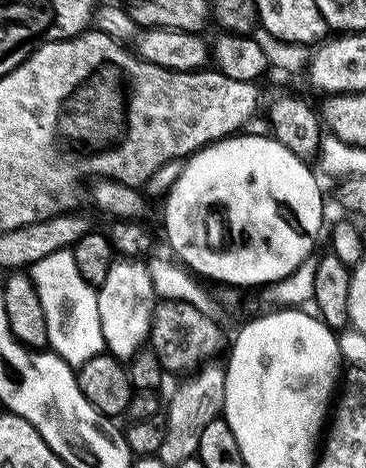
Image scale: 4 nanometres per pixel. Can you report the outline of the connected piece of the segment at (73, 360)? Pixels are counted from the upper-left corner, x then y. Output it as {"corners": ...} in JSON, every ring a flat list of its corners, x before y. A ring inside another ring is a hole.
{"corners":[[72,249,60,250,39,260,31,267,31,277,43,304,43,316,47,316,48,349,74,368,87,364,91,356,102,353,105,341,99,324,97,292,83,280]]}

